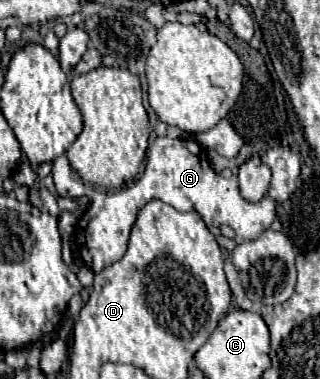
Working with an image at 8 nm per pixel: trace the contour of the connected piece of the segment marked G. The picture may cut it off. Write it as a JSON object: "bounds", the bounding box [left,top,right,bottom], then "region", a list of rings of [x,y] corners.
{"bounds":[75,136,275,272],"region":[[[157,136],[155,142],[151,144],[149,156],[147,156],[147,168],[139,178],[139,182],[135,182],[129,188],[123,188],[121,194],[99,192],[85,186],[83,196],[87,196],[91,202],[76,224],[75,241],[80,257],[95,272],[101,272],[105,266],[113,264],[125,254],[135,216],[151,198],[161,198],[163,202],[171,204],[179,212],[197,210],[203,216],[207,226],[229,224],[237,232],[237,244],[255,240],[275,220],[273,198],[265,196],[257,204],[243,200],[239,194],[237,178],[235,176],[223,178],[221,174],[217,174],[195,140],[181,140],[181,138],[169,138],[169,136]]]}

